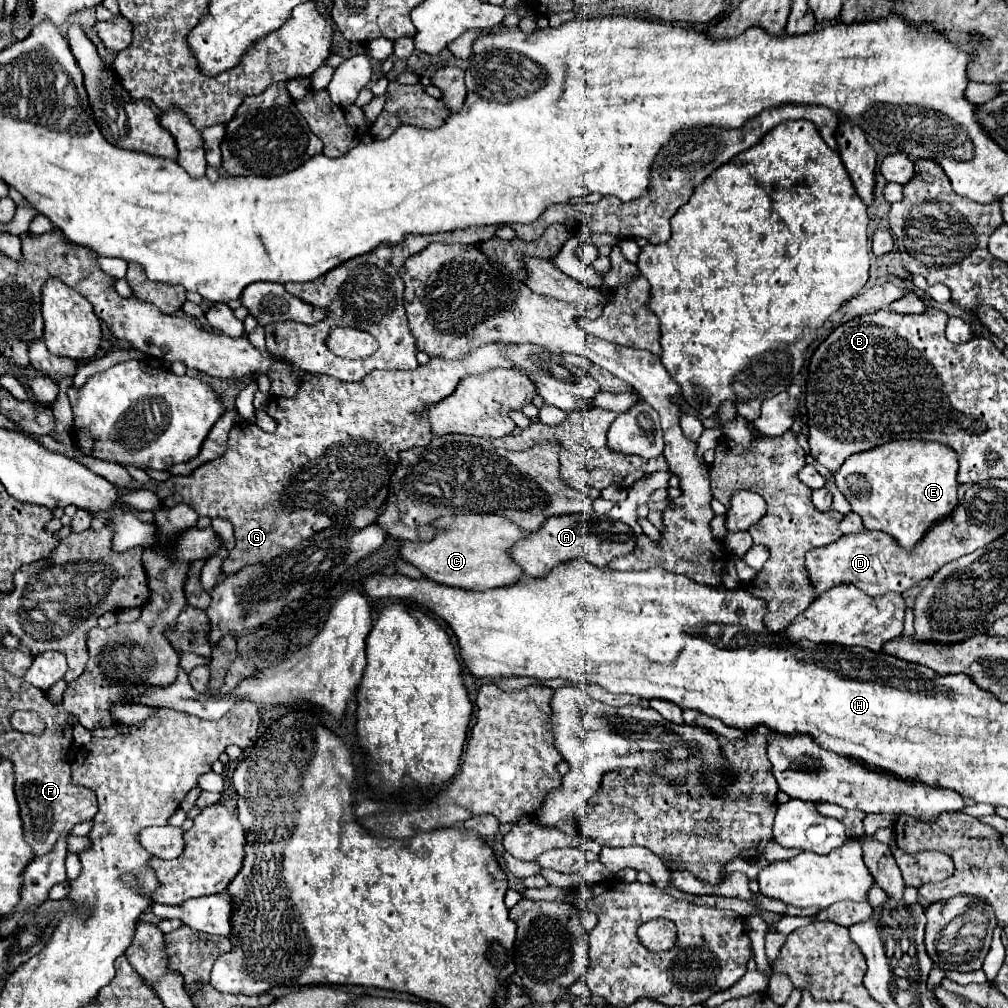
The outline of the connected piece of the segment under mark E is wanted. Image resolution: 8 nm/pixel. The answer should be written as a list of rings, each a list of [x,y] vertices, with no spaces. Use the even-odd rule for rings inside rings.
[[[897,440],[887,442],[877,448],[871,448],[861,454],[853,454],[847,462],[835,472],[835,484],[841,494],[851,504],[853,512],[863,518],[867,530],[881,530],[893,536],[907,552],[923,538],[923,532],[939,518],[953,512],[957,506],[957,456],[955,452],[939,442],[923,442],[923,440]]]

